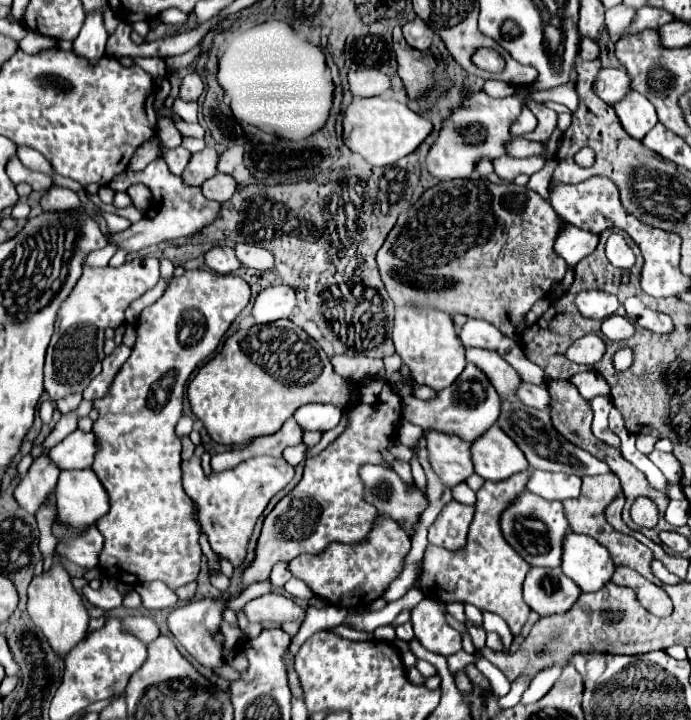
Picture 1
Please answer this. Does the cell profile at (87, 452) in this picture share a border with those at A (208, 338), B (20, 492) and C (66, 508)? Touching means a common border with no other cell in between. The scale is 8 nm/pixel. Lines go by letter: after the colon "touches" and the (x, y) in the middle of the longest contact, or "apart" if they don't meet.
A: touches (96, 448)
B: touches (53, 463)
C: touches (75, 469)

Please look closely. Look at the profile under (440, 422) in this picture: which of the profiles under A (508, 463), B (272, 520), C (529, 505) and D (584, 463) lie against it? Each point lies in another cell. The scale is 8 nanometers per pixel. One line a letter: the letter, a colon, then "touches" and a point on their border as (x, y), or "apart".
A: touches (484, 432)
B: touches (401, 406)
C: apart
D: touches (499, 411)

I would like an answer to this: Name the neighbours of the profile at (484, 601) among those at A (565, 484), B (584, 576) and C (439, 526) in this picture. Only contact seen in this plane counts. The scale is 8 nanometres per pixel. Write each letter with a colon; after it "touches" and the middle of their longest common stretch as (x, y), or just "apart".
A: touches (527, 479)
B: apart
C: touches (466, 537)

